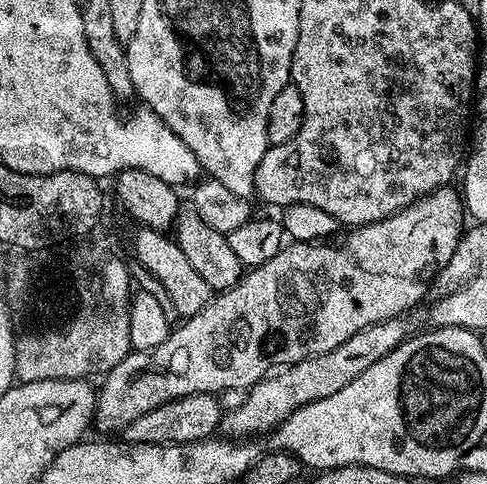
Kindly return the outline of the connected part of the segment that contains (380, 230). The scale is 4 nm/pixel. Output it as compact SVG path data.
M451 185L443 186L442 189L426 195L425 198L419 198L418 201L410 203L404 210L399 210L388 218L349 229L347 231L348 235L345 236L344 243L341 246L327 246L330 244L324 240L312 242L289 241L270 260L266 260L266 264L251 267L239 282L236 282L228 290L219 291L196 314L187 315L181 321L184 323L177 330L175 327L169 333L168 338L162 340L162 344L158 344L158 348L132 350L122 361L114 364L114 368L103 375L104 383L98 386L96 416L94 419L95 429L98 428L104 433L101 435L112 436L115 435L112 434L115 430L120 430L120 432L127 431L128 427L134 424L134 420L138 420L138 416L146 416L146 412L154 412L154 408L158 408L170 400L178 400L182 396L190 396L191 394L216 396L219 395L220 391L226 389L244 388L248 390L255 386L257 382L261 382L263 378L267 378L273 368L287 368L293 366L296 362L313 358L319 354L325 354L334 348L338 348L338 344L350 340L350 336L354 336L354 332L358 332L370 324L378 324L391 318L407 315L408 309L414 307L423 297L427 297L432 279L446 264L446 260L450 260L450 256L454 256L454 248L460 242L460 235L465 229L466 207L462 201L462 194L459 189L452 189Z

